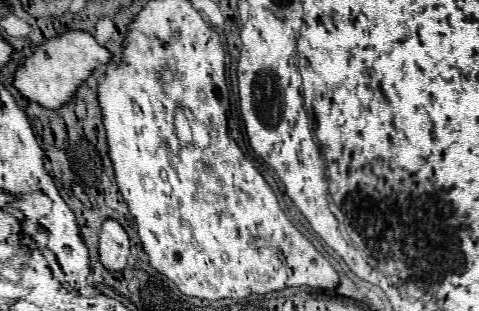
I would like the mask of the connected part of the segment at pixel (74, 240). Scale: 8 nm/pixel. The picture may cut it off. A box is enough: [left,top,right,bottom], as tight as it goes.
[40,192,90,288]

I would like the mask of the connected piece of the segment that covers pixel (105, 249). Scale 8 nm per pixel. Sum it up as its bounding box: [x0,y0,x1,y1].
[100,218,130,270]

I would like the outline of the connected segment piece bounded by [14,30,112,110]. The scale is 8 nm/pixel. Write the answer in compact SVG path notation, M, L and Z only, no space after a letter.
M70 30L62 36L56 36L44 44L40 44L30 58L16 70L14 86L20 90L22 96L28 100L38 102L44 108L58 110L64 104L68 104L78 90L78 86L102 64L108 64L112 60L112 54L108 48L100 46L96 38L88 32L76 32Z

